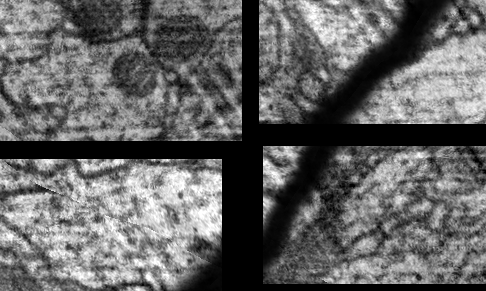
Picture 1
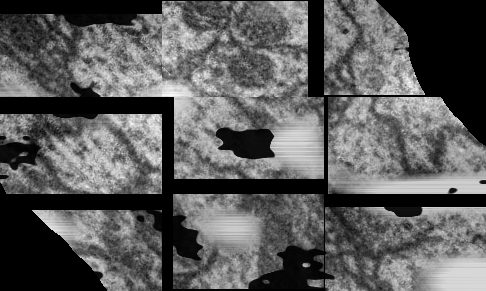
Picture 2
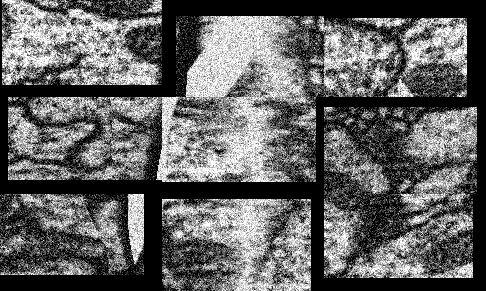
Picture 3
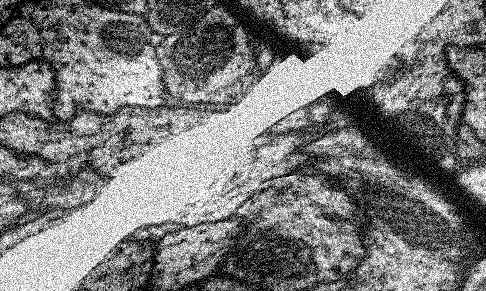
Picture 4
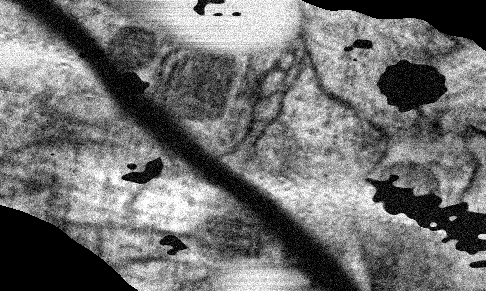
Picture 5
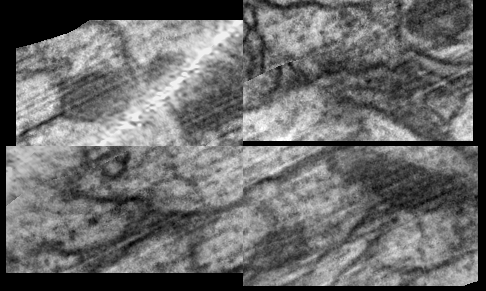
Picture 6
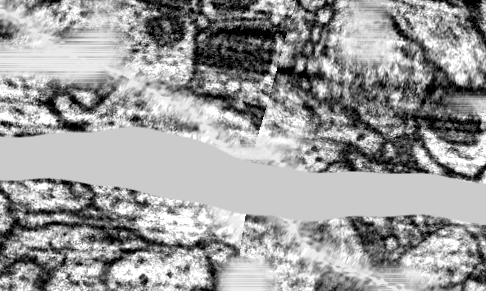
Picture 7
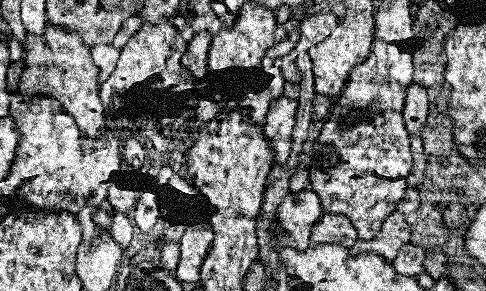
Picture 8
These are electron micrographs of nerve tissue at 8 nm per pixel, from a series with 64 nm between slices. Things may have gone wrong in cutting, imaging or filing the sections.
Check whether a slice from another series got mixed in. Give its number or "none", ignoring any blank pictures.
8

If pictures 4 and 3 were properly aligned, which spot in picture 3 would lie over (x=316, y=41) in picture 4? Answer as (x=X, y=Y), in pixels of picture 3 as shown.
(x=372, y=26)

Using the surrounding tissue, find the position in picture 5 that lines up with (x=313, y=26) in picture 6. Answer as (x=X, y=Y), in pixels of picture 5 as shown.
(x=332, y=128)

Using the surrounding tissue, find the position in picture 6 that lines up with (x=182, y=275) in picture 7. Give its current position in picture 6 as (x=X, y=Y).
(x=253, y=233)

